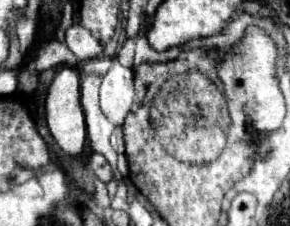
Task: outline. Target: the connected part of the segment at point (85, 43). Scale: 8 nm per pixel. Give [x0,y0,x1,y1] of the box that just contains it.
[65,23,103,59]

